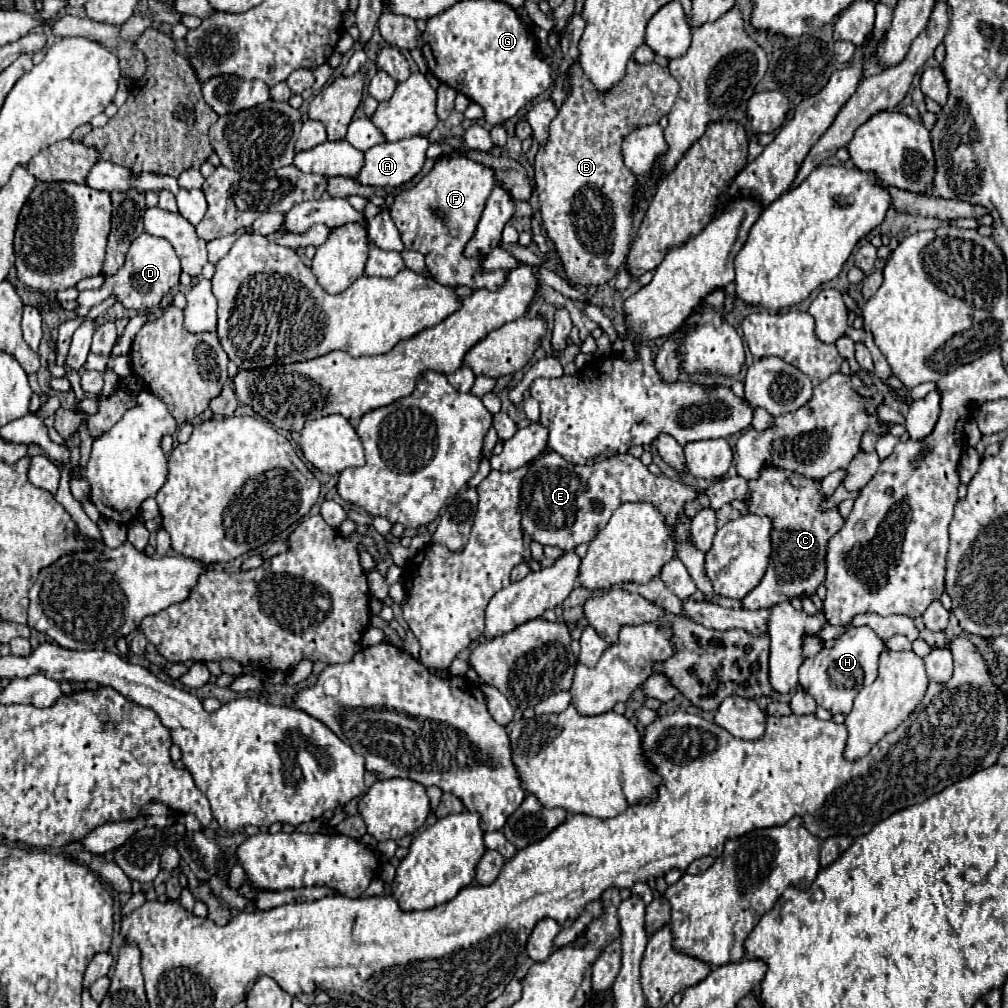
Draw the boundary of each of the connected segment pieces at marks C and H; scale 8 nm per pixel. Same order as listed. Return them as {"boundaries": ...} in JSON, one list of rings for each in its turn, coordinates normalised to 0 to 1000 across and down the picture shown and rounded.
{"boundaries":[[[[761,463],[755,467],[755,473],[749,477],[743,477],[743,493],[741,493],[741,503],[743,509],[749,511],[761,511],[767,515],[767,547],[765,547],[765,557],[761,563],[759,572],[755,578],[735,594],[737,604],[761,604],[765,600],[771,600],[775,596],[785,596],[787,592],[795,590],[807,590],[809,584],[818,576],[818,549],[820,549],[820,537],[836,523],[836,513],[832,511],[830,505],[824,507],[814,507],[814,499],[818,497],[813,489],[813,477],[801,475],[801,473],[789,473],[785,467]]],[[[842,622],[824,644],[816,642],[809,652],[799,654],[793,664],[793,678],[803,689],[809,691],[811,699],[818,701],[824,709],[840,709],[858,676],[864,678],[870,674],[870,658],[876,644],[878,636],[864,622]]]]}

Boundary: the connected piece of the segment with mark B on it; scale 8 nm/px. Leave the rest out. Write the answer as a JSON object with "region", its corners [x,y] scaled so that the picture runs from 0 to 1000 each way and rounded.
{"region":[[[630,59],[622,63],[622,74],[614,80],[614,84],[602,92],[590,90],[588,82],[580,76],[574,63],[566,66],[564,78],[566,94],[547,122],[543,144],[537,146],[531,156],[531,186],[537,203],[539,227],[551,241],[553,253],[559,259],[564,279],[572,283],[600,283],[606,275],[612,273],[612,267],[620,259],[626,243],[626,199],[632,176],[618,162],[618,136],[634,124],[654,122],[654,118],[668,106],[668,100],[674,92],[674,82],[660,66],[654,66],[652,63],[636,64]]]}

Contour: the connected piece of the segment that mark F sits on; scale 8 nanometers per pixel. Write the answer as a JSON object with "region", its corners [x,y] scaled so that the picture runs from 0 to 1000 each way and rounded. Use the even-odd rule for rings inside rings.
{"region":[[[453,148],[449,152],[438,154],[432,160],[432,166],[412,186],[392,191],[390,201],[386,205],[386,211],[392,217],[392,223],[398,231],[398,237],[400,237],[404,247],[412,247],[412,249],[422,253],[424,267],[436,281],[439,281],[439,283],[463,283],[463,285],[469,285],[469,287],[485,287],[485,289],[493,289],[493,285],[497,285],[497,281],[501,281],[501,267],[479,269],[477,267],[479,255],[461,255],[459,253],[461,243],[471,231],[475,215],[481,207],[481,199],[483,199],[491,182],[493,182],[491,170],[487,166],[481,166],[481,164],[465,158],[459,150]],[[449,227],[453,229],[453,233],[447,233]]]}

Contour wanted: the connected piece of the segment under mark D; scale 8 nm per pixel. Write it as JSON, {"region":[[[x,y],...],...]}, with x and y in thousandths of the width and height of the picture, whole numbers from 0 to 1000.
{"region":[[[140,231],[128,245],[128,251],[124,255],[124,263],[110,275],[104,277],[100,287],[94,289],[80,289],[78,291],[78,305],[74,307],[74,311],[86,313],[88,307],[100,299],[104,299],[110,293],[116,293],[116,297],[122,301],[124,307],[152,307],[158,303],[160,295],[164,291],[168,291],[172,285],[178,283],[178,271],[180,271],[180,263],[178,263],[178,255],[174,251],[174,247],[170,245],[168,239],[160,237],[160,235],[152,235],[148,231]]]}

